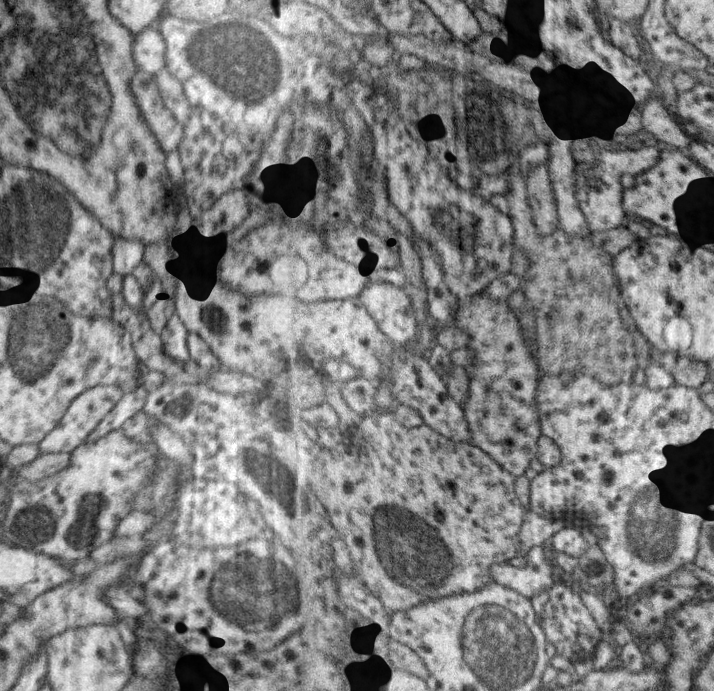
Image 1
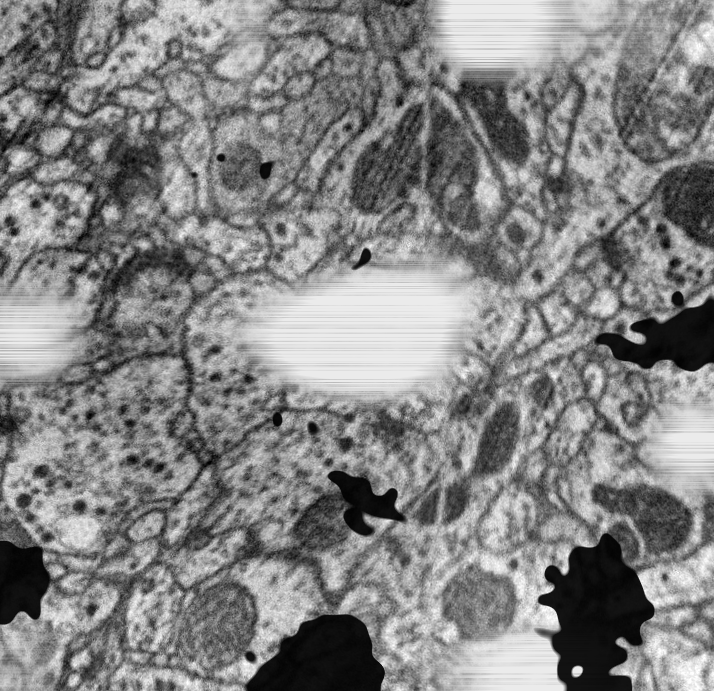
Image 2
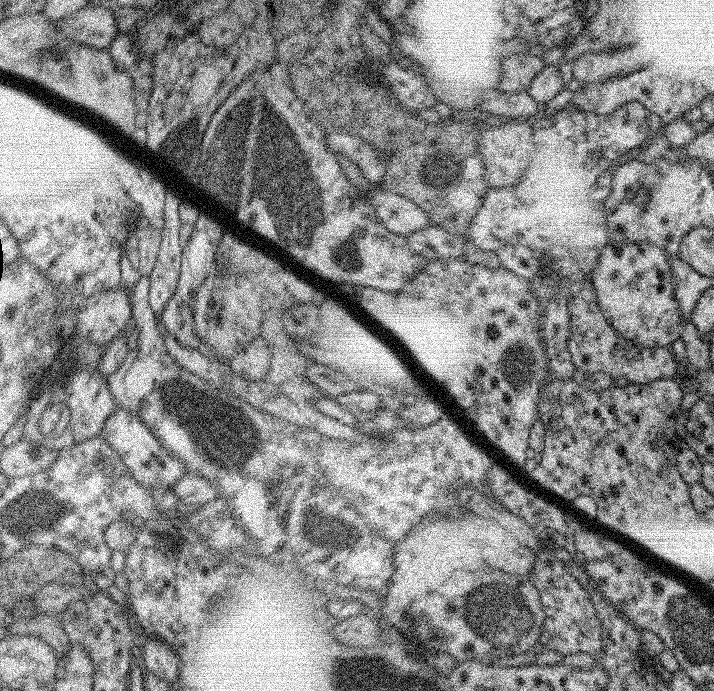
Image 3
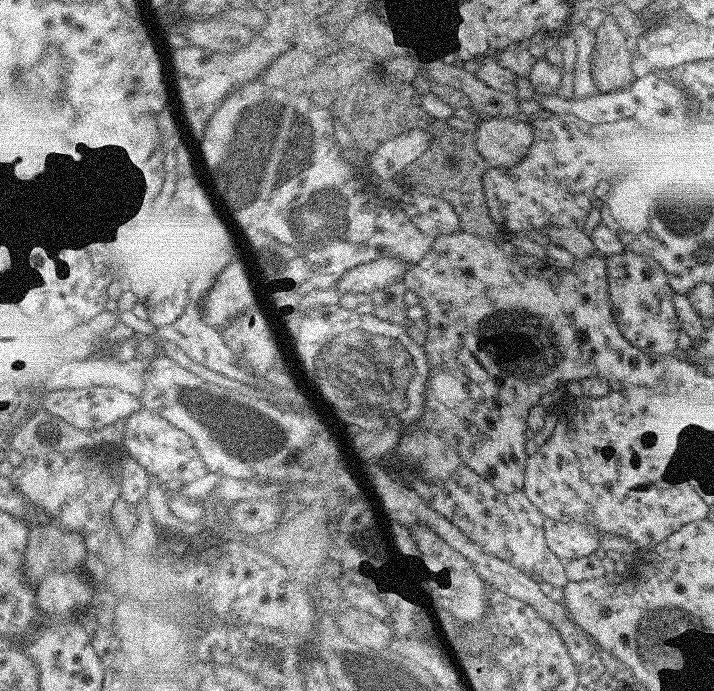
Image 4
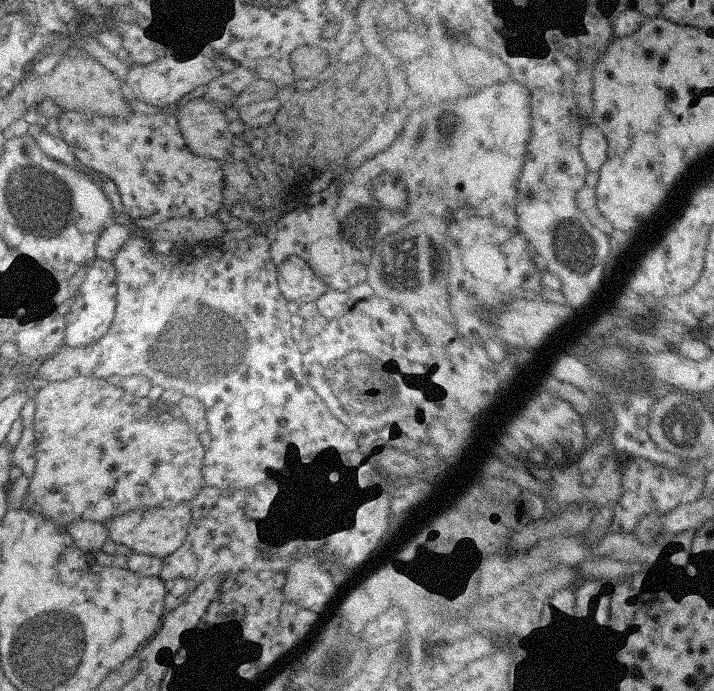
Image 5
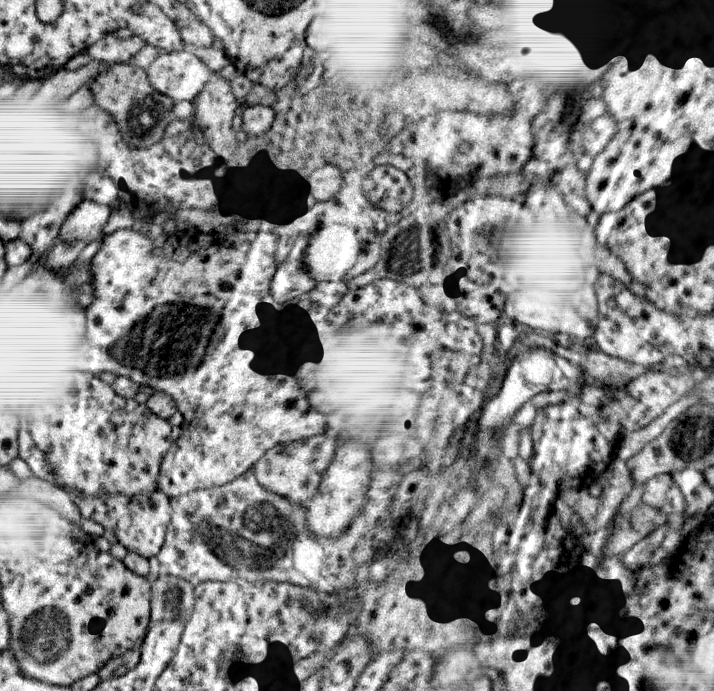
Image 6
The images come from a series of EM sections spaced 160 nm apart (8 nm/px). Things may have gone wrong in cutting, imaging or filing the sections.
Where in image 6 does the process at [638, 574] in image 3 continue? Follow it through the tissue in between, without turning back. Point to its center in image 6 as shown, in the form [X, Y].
[70, 605]

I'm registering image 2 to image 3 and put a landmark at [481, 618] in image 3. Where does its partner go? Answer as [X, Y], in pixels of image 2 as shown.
[232, 631]

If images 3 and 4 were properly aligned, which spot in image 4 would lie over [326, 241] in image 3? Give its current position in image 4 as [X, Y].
[346, 233]

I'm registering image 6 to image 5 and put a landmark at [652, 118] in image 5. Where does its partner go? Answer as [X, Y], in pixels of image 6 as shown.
[655, 97]

